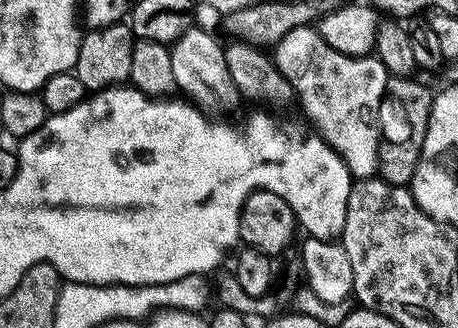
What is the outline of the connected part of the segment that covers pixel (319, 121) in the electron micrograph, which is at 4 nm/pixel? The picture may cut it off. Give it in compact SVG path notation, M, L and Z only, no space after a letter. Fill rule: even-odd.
M308 25L295 27L272 50L273 62L291 83L312 128L343 159L353 179L377 177L381 134L381 100L386 100L390 73L375 55L352 57L335 51Z

